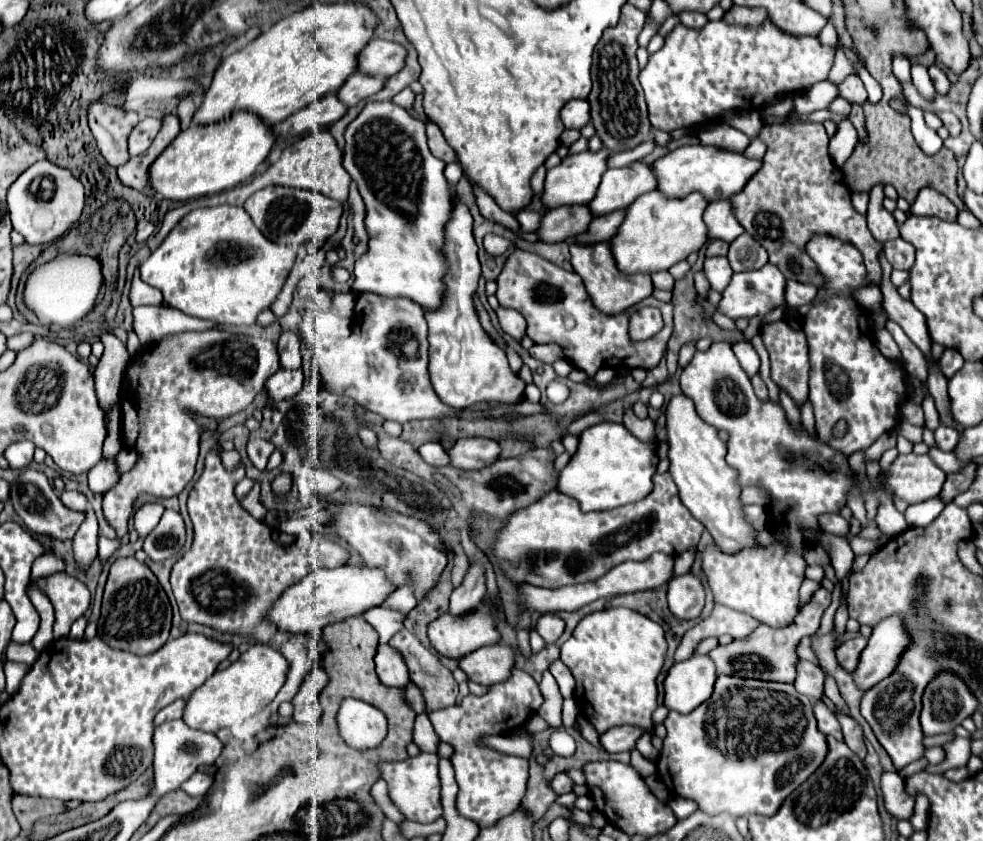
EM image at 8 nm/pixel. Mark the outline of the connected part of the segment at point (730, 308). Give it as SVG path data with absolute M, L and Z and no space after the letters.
M764 265L762 269L756 271L744 271L744 273L734 273L730 285L724 289L722 293L722 301L718 303L718 311L722 315L728 315L732 319L752 319L752 317L762 317L766 313L770 313L776 307L782 307L786 303L784 299L784 287L786 287L786 279L780 273L780 269L776 269L774 265Z

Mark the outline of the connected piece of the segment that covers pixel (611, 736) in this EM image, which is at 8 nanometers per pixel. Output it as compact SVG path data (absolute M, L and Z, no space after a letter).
M622 725L616 729L608 729L608 733L600 735L600 741L608 753L632 751L642 733L646 733L646 729L634 725Z

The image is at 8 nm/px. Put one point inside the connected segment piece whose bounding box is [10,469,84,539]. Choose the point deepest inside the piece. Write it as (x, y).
(38, 506)

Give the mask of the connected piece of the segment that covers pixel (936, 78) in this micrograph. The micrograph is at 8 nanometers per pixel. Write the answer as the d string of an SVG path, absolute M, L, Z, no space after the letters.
M930 65L928 73L930 73L930 79L932 79L936 91L942 93L942 95L946 95L950 91L950 79L946 75L946 69L940 67L940 65Z

